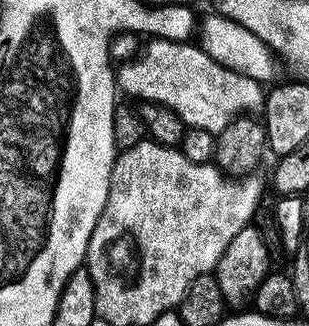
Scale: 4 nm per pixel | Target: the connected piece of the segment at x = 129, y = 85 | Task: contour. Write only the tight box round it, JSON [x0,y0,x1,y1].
[118,39,239,134]

